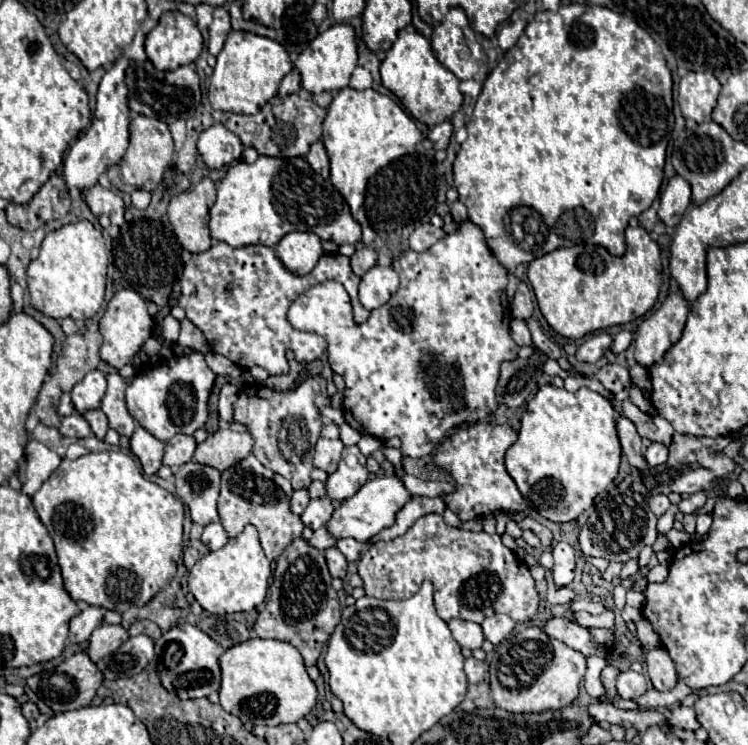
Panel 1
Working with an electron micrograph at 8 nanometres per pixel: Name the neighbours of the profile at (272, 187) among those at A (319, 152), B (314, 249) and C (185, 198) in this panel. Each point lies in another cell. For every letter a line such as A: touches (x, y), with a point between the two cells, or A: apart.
A: touches (314, 170)
B: touches (299, 231)
C: touches (209, 214)

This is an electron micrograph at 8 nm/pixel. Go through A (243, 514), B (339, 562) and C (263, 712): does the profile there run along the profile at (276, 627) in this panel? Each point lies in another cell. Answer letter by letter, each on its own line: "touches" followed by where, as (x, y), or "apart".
A: touches (285, 548)
B: touches (327, 565)
C: touches (286, 642)

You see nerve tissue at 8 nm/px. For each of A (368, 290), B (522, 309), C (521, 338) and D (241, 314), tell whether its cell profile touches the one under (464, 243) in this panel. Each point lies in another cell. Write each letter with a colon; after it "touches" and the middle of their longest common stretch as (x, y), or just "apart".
A: touches (394, 293)
B: touches (511, 310)
C: touches (510, 334)
D: touches (303, 292)

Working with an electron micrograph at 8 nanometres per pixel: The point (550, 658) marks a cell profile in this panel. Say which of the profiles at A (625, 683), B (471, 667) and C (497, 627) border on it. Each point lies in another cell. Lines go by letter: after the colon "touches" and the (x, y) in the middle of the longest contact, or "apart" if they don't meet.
A: apart
B: touches (487, 670)
C: touches (507, 638)

